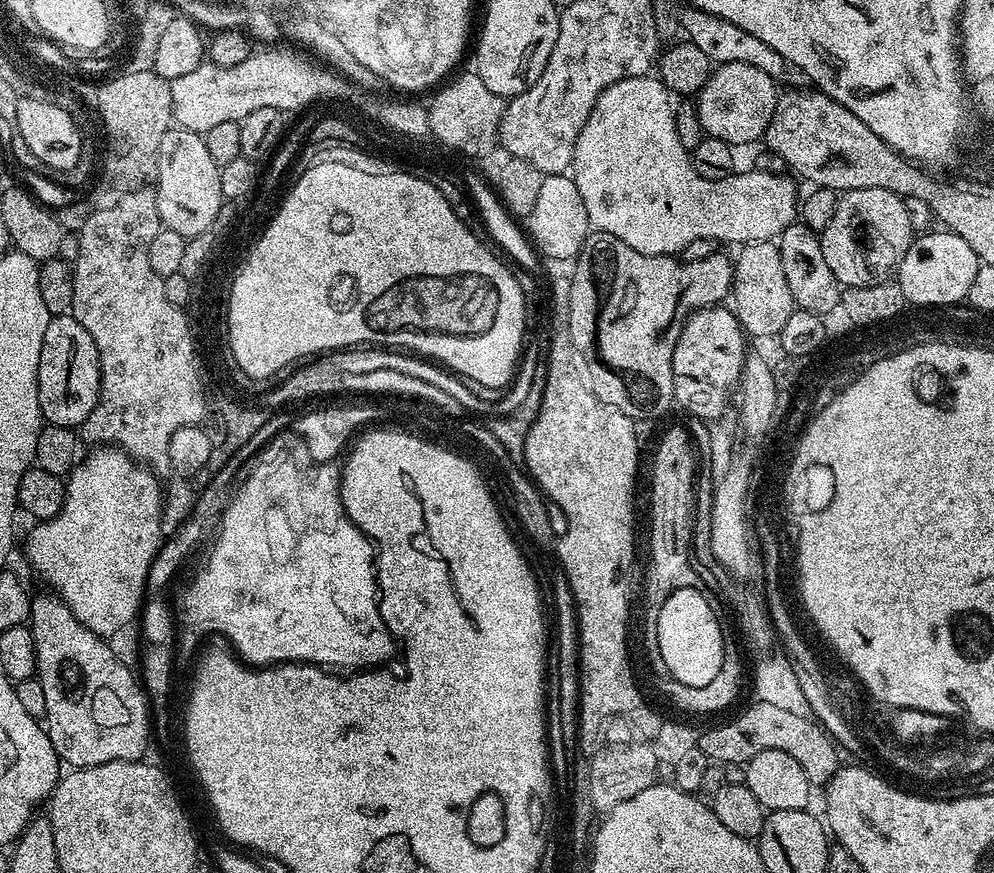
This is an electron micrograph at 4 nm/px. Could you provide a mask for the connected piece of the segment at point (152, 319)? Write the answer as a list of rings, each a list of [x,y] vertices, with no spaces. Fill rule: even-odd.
[[[145,186],[130,192],[117,195],[117,200],[109,208],[100,208],[97,212],[89,211],[84,217],[84,225],[78,229],[80,238],[80,249],[78,258],[74,263],[74,302],[72,303],[71,315],[82,326],[86,326],[86,334],[94,338],[94,346],[100,355],[100,400],[94,406],[90,418],[81,424],[78,435],[85,445],[88,446],[112,446],[127,452],[133,460],[139,460],[141,464],[152,469],[157,474],[163,474],[170,468],[170,438],[174,438],[174,430],[182,430],[182,426],[187,426],[188,421],[196,420],[200,416],[203,407],[201,404],[200,384],[197,384],[196,367],[193,364],[192,353],[198,349],[198,344],[192,336],[192,327],[189,324],[189,317],[185,309],[176,308],[174,302],[166,299],[164,289],[164,277],[154,274],[154,269],[150,266],[150,241],[154,234],[158,234],[161,228],[160,215],[156,205],[156,194],[151,187]]]

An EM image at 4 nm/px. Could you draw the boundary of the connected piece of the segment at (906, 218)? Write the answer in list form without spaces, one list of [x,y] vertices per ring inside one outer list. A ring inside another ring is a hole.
[[[859,188],[843,193],[836,201],[830,226],[819,233],[822,255],[830,270],[834,270],[834,278],[862,284],[892,276],[914,239],[912,216],[907,207],[904,197],[890,190]]]

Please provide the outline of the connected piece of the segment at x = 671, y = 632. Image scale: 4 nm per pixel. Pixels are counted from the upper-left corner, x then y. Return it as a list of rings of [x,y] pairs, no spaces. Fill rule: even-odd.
[[[699,588],[676,590],[670,594],[670,598],[663,603],[661,613],[658,614],[654,635],[656,648],[660,651],[660,660],[664,663],[663,671],[686,686],[707,686],[708,683],[714,682],[714,677],[718,675],[718,670],[722,670],[724,661],[726,637],[724,637],[723,630],[720,629],[720,620],[716,617],[711,602],[703,594],[704,592]]]

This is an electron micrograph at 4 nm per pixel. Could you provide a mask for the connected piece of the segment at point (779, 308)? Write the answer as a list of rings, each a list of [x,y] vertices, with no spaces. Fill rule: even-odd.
[[[759,240],[743,245],[737,252],[740,253],[734,256],[730,307],[749,337],[779,337],[782,326],[786,326],[790,314],[797,309],[790,285],[786,283],[786,274],[782,271],[780,245],[770,240]]]

